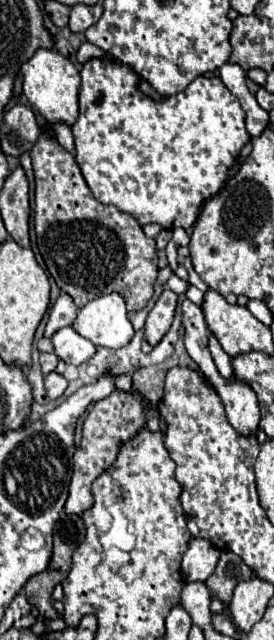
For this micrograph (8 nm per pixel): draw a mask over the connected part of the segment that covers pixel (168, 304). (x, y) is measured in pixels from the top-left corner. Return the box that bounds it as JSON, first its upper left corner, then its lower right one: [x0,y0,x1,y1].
[146,287,178,347]

